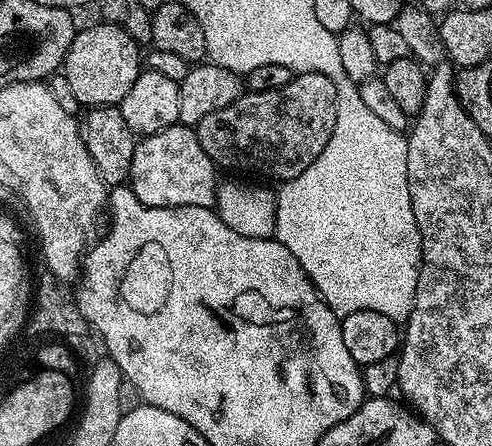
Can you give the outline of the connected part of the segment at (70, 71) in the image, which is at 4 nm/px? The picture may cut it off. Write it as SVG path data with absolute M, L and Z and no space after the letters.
M100 21L99 26L91 26L88 30L80 29L75 35L73 44L65 56L61 74L67 77L67 86L71 94L83 105L119 106L141 73L141 47L134 42L121 28Z

